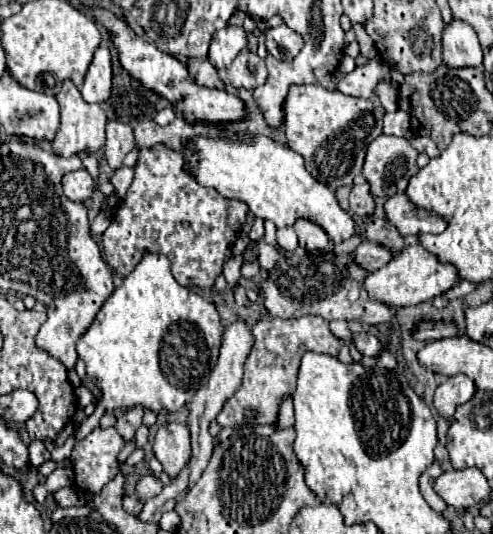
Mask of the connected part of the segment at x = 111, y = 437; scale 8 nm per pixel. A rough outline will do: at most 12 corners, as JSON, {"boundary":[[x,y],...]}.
{"boundary":[[95,428],[75,444],[75,486],[99,492],[119,472],[123,438]]}

